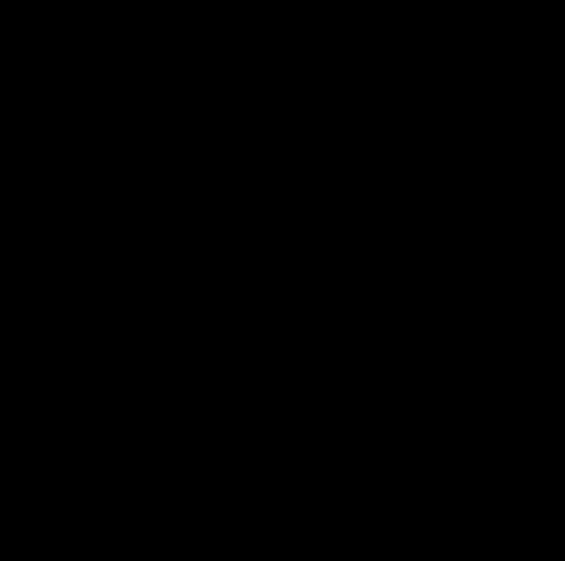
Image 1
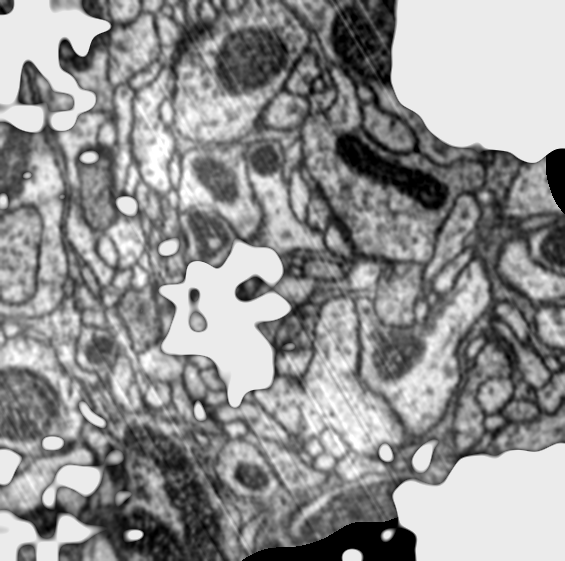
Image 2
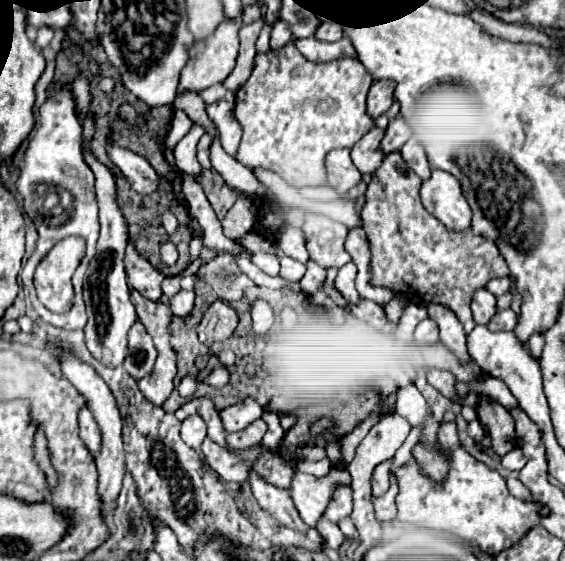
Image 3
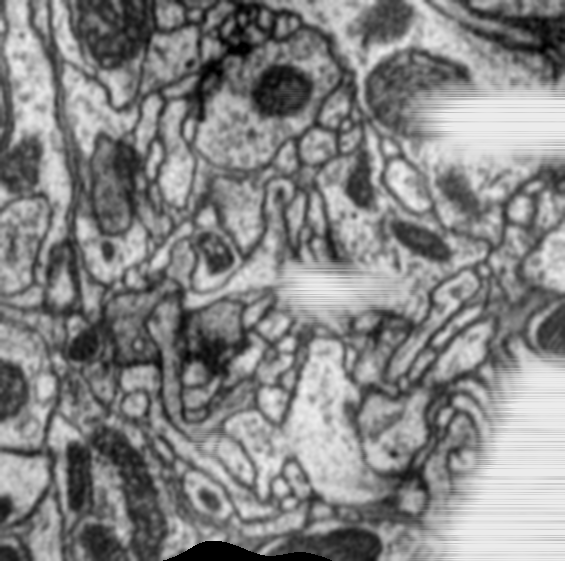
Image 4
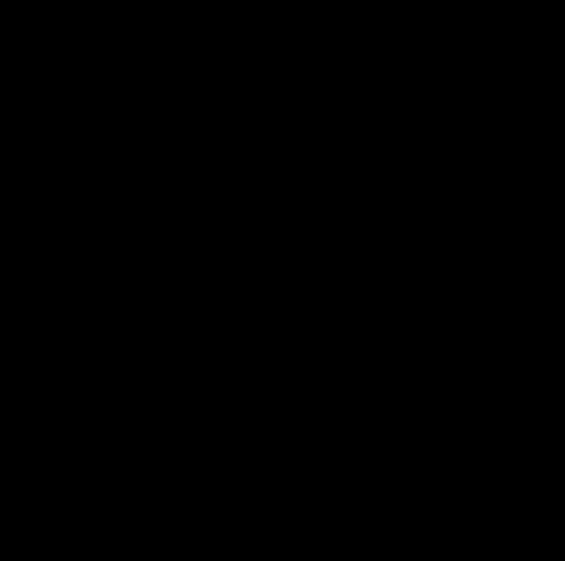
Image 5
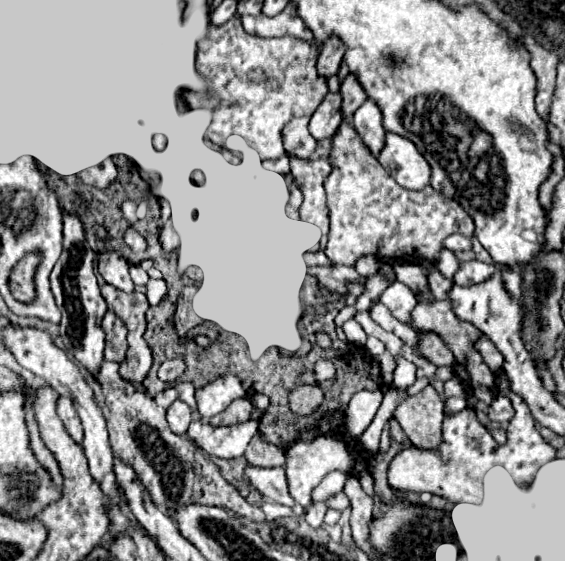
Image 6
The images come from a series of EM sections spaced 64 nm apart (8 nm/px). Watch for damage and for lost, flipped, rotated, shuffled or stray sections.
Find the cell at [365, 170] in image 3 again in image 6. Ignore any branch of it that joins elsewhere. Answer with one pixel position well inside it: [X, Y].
[324, 122]

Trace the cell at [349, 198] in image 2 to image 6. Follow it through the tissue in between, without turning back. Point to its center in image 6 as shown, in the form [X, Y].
[369, 214]

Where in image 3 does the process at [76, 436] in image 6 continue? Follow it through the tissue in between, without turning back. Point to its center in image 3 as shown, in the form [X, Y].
[91, 433]

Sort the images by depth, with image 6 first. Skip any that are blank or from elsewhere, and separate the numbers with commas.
6, 3, 4, 2

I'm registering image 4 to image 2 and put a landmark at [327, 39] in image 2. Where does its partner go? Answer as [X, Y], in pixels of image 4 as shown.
[362, 86]

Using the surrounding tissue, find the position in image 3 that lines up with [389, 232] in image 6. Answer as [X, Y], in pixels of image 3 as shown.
[423, 269]

